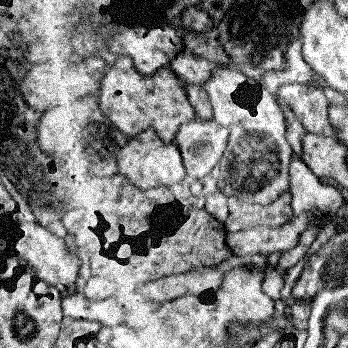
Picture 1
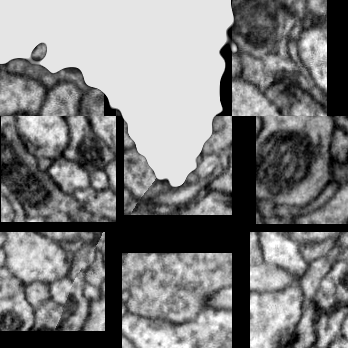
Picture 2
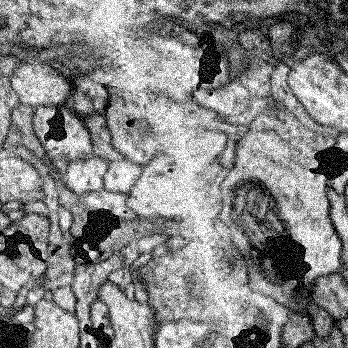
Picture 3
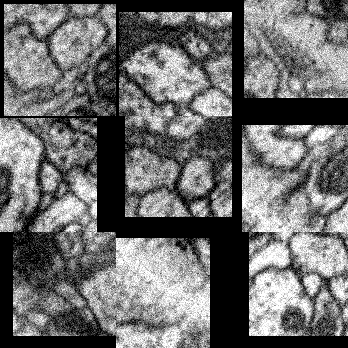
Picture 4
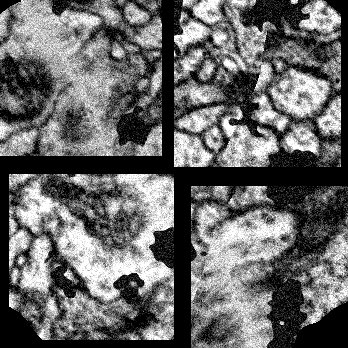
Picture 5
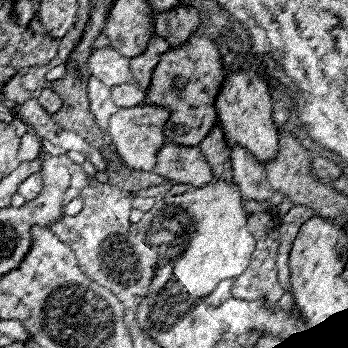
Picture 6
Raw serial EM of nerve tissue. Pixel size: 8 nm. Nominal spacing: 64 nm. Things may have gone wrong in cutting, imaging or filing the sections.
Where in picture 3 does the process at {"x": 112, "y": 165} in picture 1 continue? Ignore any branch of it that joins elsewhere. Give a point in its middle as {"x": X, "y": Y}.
{"x": 123, "y": 174}

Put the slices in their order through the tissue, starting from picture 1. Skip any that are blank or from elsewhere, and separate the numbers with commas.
1, 2, 4, 5, 6, 3

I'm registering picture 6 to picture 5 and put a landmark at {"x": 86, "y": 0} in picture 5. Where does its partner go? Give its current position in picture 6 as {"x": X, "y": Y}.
{"x": 15, "y": 235}

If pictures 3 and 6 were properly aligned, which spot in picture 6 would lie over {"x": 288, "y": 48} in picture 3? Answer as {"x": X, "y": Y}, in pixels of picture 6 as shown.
{"x": 328, "y": 204}

